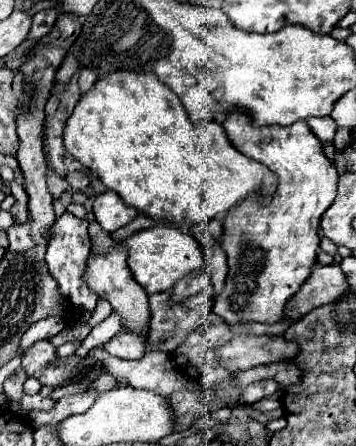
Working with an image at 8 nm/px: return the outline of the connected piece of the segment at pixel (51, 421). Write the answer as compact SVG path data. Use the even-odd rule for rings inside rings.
M88 389L88 391L78 393L78 395L66 395L66 397L62 397L62 401L56 403L56 407L50 413L32 411L30 419L34 421L34 427L38 427L38 425L58 425L58 421L62 421L70 415L86 413L92 407L92 403L96 401L98 395L100 395L100 391L94 391L94 389Z

